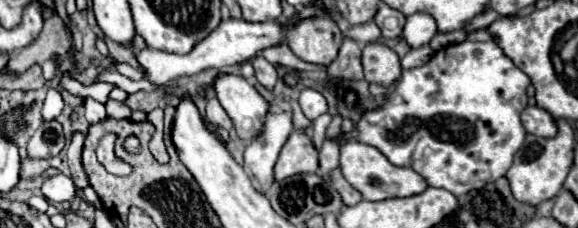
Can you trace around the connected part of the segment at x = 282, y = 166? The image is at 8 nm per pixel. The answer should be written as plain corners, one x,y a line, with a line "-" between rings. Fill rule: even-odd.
294,130
278,156
274,168
274,182
280,182
288,176
312,172
318,172
318,152
314,150
306,130

